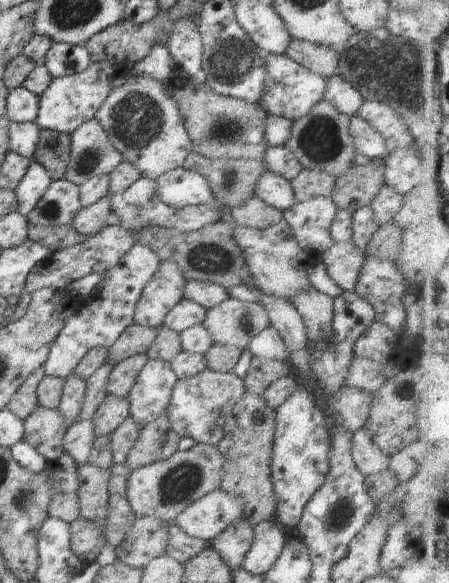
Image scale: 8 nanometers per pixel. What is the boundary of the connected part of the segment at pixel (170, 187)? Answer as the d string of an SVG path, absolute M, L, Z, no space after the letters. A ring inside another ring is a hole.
M183 167L166 172L155 181L158 197L167 206L184 209L190 206L206 206L220 209L206 180L194 171Z

